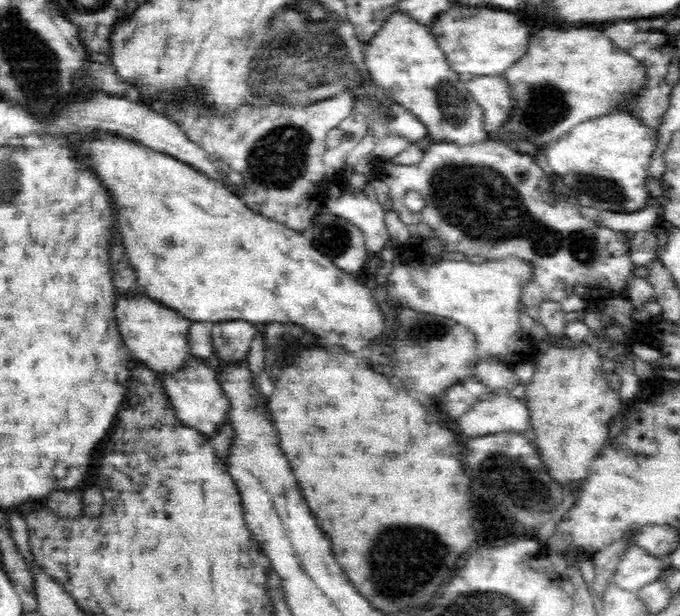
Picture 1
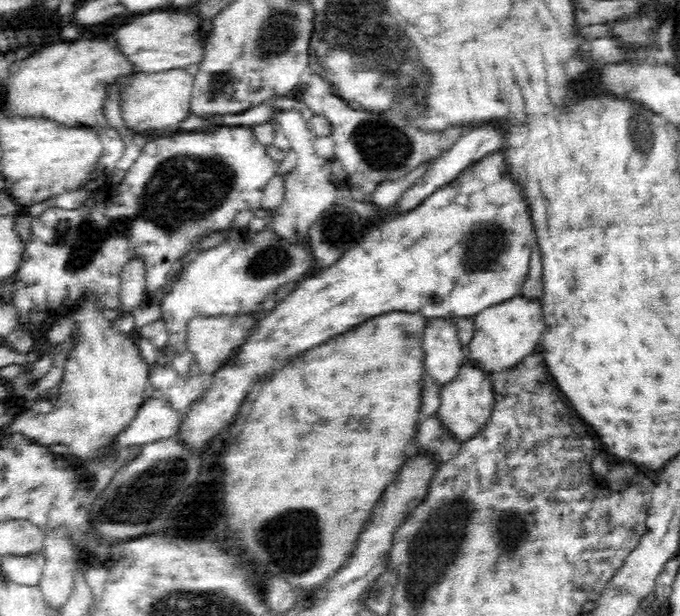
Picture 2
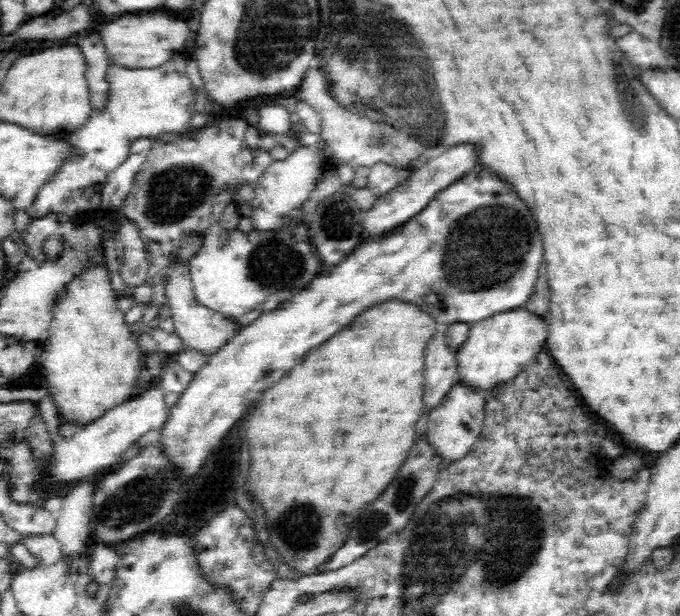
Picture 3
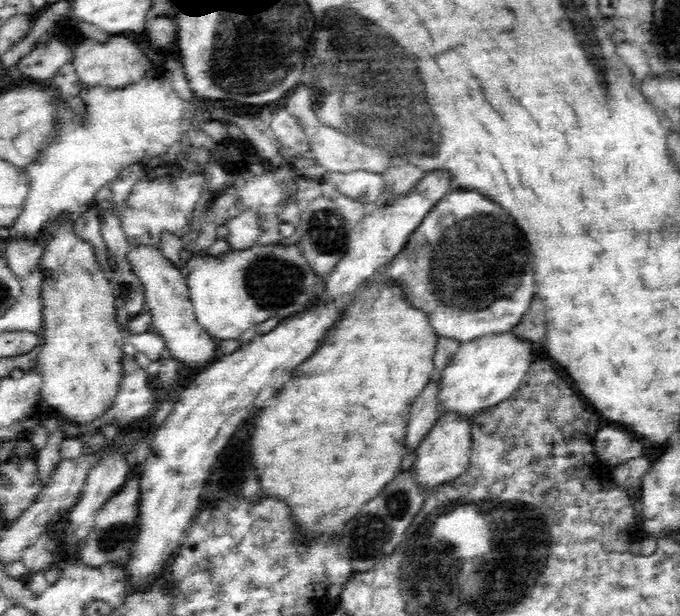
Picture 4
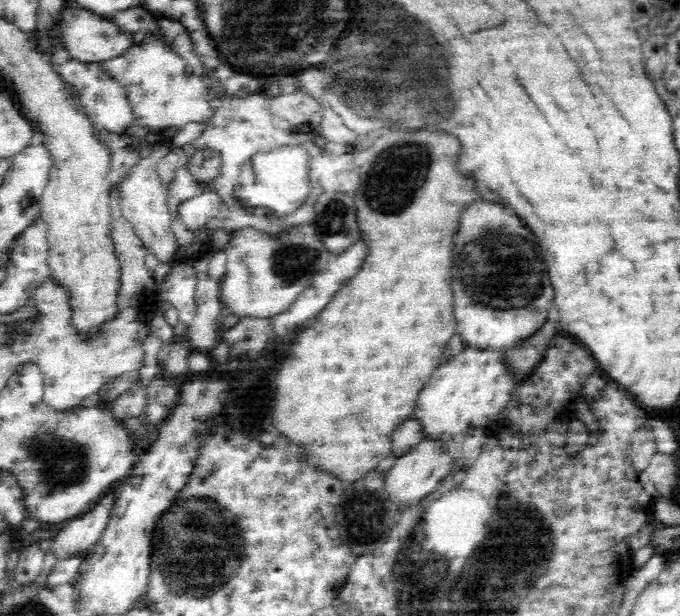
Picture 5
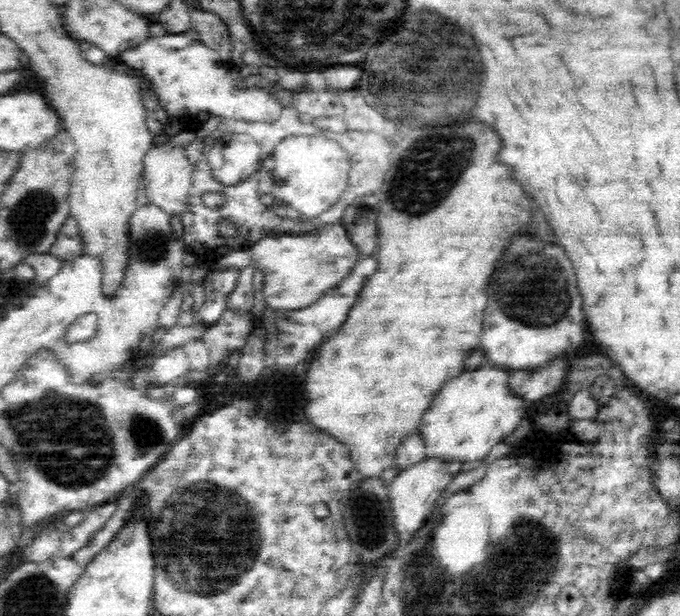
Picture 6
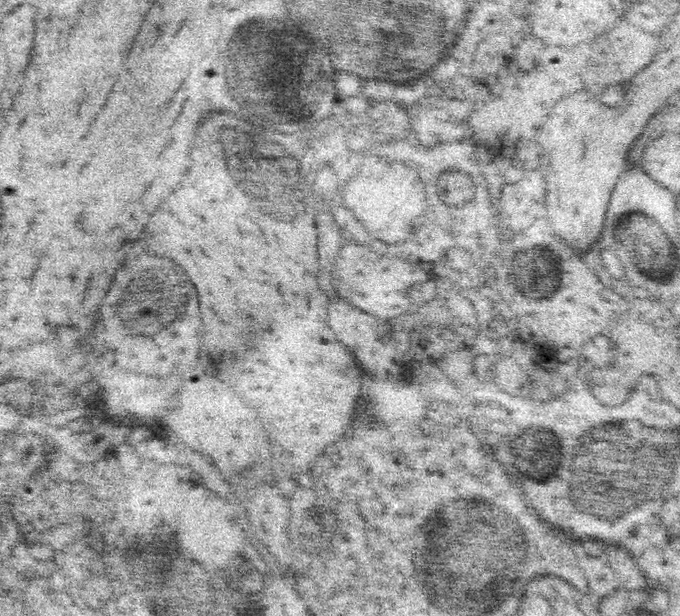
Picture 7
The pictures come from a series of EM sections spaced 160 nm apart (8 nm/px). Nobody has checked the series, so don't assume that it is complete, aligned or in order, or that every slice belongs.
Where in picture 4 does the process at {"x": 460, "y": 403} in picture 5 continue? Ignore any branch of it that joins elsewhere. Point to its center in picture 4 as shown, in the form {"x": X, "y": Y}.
{"x": 483, "y": 374}

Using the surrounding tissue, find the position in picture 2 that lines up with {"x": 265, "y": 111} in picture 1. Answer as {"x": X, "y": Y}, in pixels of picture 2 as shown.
{"x": 398, "y": 103}

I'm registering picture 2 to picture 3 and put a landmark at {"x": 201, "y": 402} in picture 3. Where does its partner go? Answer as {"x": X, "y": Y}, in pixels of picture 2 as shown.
{"x": 199, "y": 406}

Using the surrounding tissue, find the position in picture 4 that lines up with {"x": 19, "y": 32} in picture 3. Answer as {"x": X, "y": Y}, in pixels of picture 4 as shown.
{"x": 3, "y": 59}

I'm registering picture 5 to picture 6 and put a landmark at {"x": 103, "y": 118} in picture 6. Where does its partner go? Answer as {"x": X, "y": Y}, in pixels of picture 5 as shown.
{"x": 72, "y": 130}

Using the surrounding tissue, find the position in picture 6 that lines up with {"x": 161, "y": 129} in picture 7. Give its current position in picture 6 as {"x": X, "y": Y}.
{"x": 536, "y": 129}

